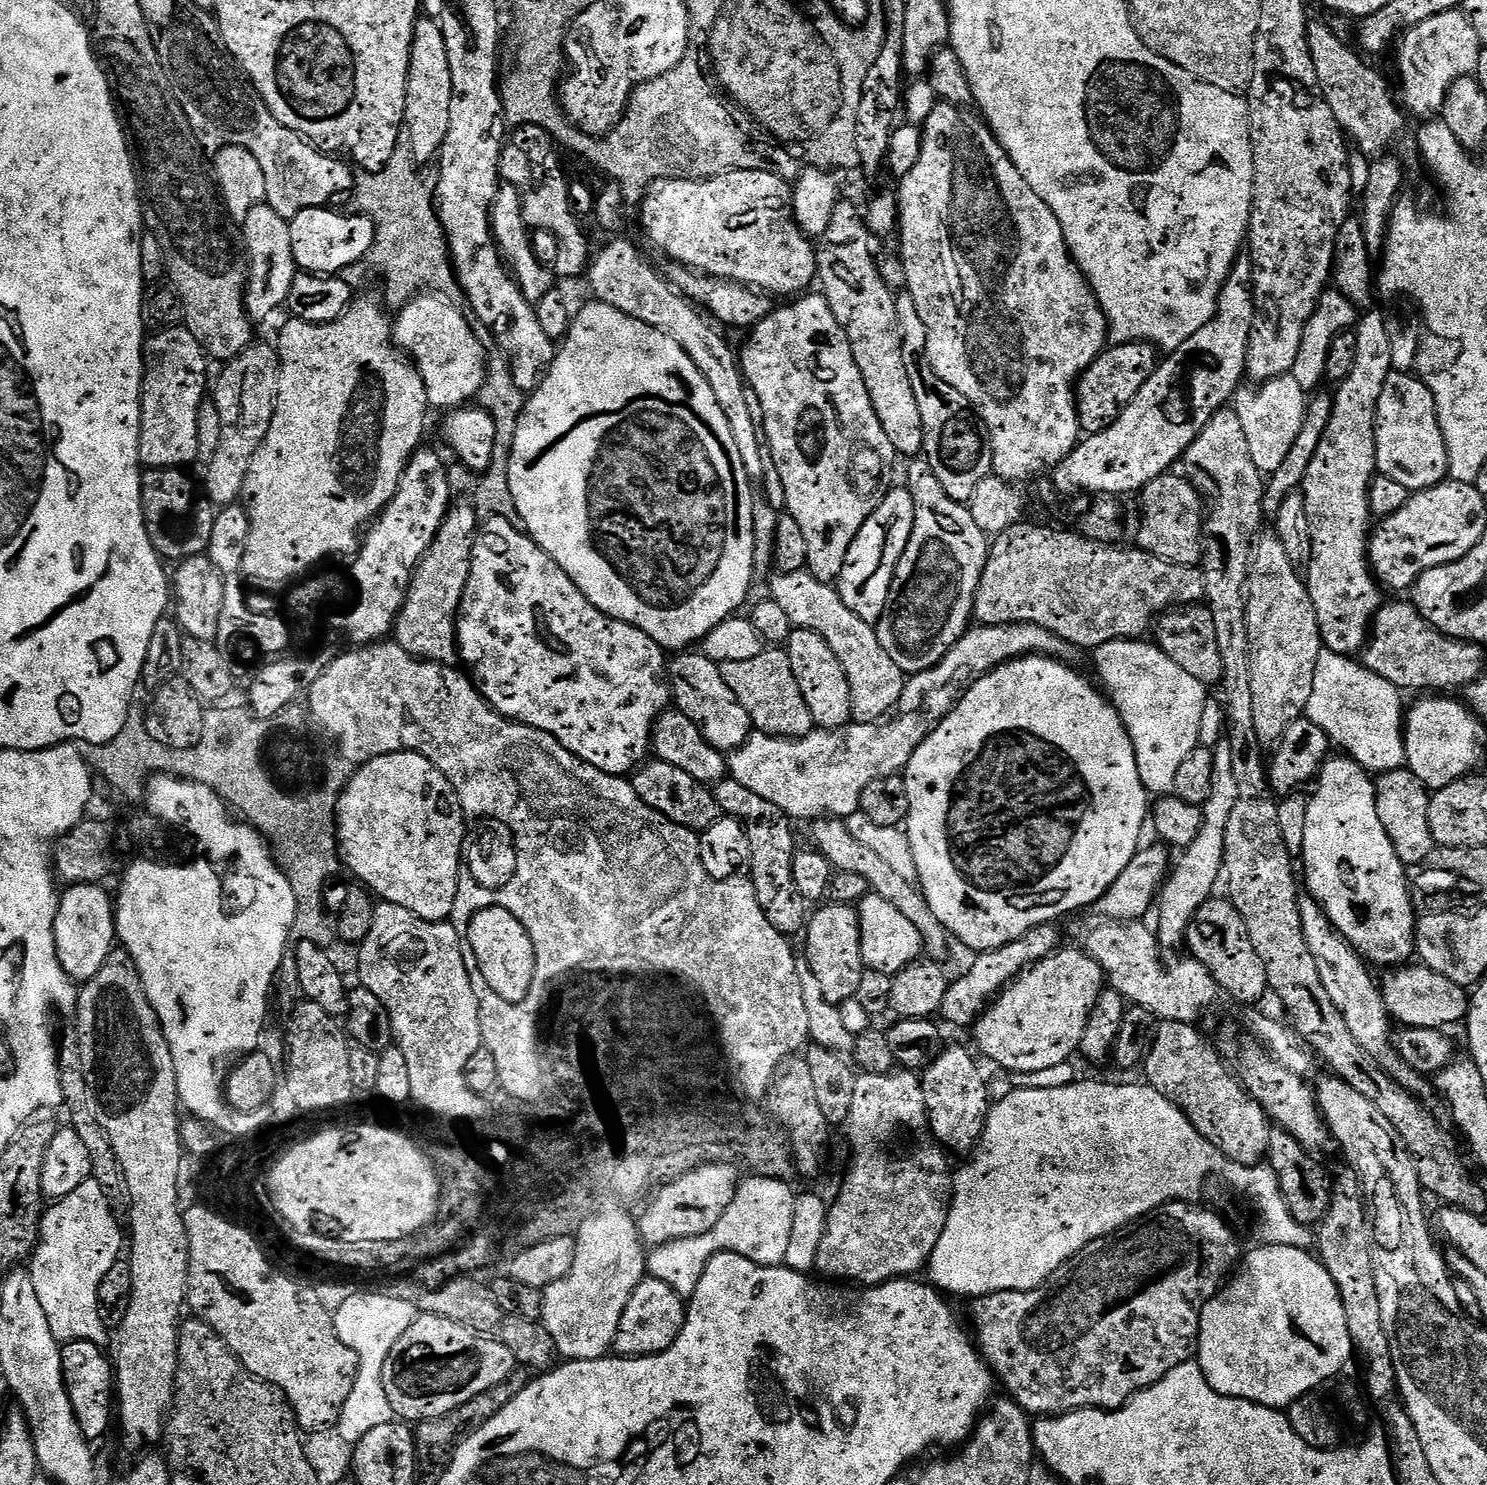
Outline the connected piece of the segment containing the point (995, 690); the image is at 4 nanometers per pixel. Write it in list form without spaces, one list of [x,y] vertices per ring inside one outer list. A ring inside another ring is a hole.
[[[1022,656],[1019,660],[1012,660],[1008,664],[1003,664],[994,669],[993,672],[981,676],[980,679],[970,685],[968,691],[960,697],[958,703],[952,708],[952,713],[927,736],[922,742],[922,746],[918,746],[918,750],[914,750],[914,758],[910,758],[908,767],[902,773],[906,786],[906,798],[908,799],[906,831],[910,838],[910,850],[914,850],[914,866],[916,867],[918,888],[923,893],[930,910],[934,912],[934,917],[938,918],[938,922],[945,928],[949,937],[960,939],[977,953],[998,950],[1002,946],[1022,938],[1022,934],[1026,934],[1043,924],[1052,924],[1056,922],[1059,916],[1068,916],[1071,912],[1078,911],[1079,908],[1091,909],[1096,901],[1102,898],[1104,891],[1115,882],[1118,874],[1122,874],[1122,870],[1126,870],[1126,866],[1130,866],[1130,862],[1136,857],[1136,853],[1141,847],[1140,835],[1143,834],[1144,828],[1146,832],[1146,821],[1150,816],[1150,793],[1142,786],[1142,778],[1138,778],[1138,762],[1134,754],[1134,746],[1130,742],[1130,734],[1126,730],[1118,710],[1113,706],[1107,695],[1095,683],[1093,684],[1082,673],[1075,672],[1072,666],[1069,666],[1065,661],[1051,656]]]

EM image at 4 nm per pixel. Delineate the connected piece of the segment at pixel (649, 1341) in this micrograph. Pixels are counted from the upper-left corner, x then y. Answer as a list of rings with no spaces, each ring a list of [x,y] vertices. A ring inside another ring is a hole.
[[[645,1278],[630,1296],[630,1302],[626,1302],[626,1310],[622,1310],[622,1322],[618,1322],[618,1334],[614,1345],[615,1355],[618,1356],[657,1356],[666,1351],[671,1344],[678,1339],[684,1329],[684,1322],[688,1318],[685,1297],[678,1295],[674,1286],[670,1286],[661,1280]]]

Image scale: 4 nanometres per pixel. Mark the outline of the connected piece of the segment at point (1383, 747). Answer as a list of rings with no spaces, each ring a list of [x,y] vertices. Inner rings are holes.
[[[1321,647],[1305,717],[1321,726],[1331,743],[1342,745],[1348,751],[1345,753],[1370,774],[1393,772],[1407,765],[1404,740],[1406,710],[1401,696],[1401,689],[1374,674],[1363,663]]]

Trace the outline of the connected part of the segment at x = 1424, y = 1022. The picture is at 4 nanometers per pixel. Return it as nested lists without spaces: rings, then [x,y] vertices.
[[[1410,964],[1393,969],[1381,981],[1381,994],[1389,1017],[1399,1025],[1409,1028],[1446,1030],[1467,1019],[1471,997],[1469,991],[1450,978],[1438,974],[1421,964]]]

